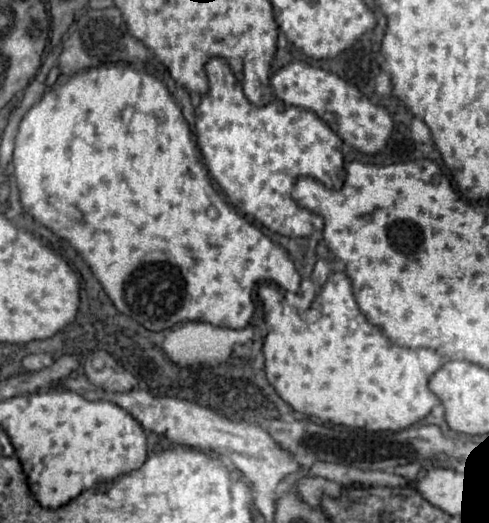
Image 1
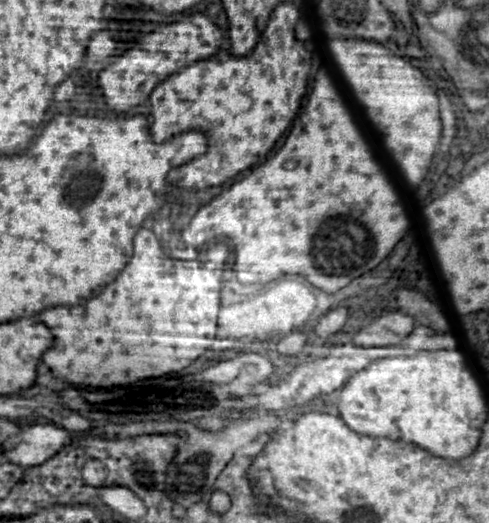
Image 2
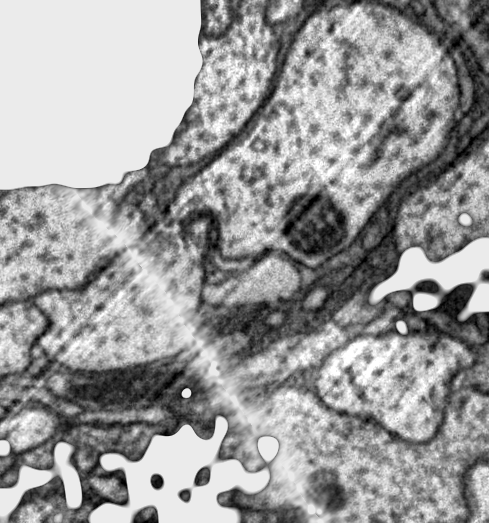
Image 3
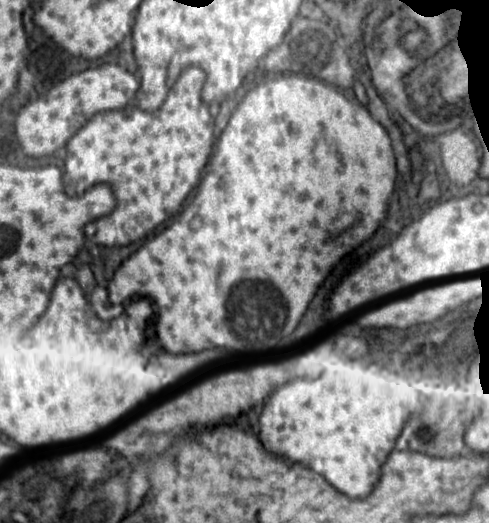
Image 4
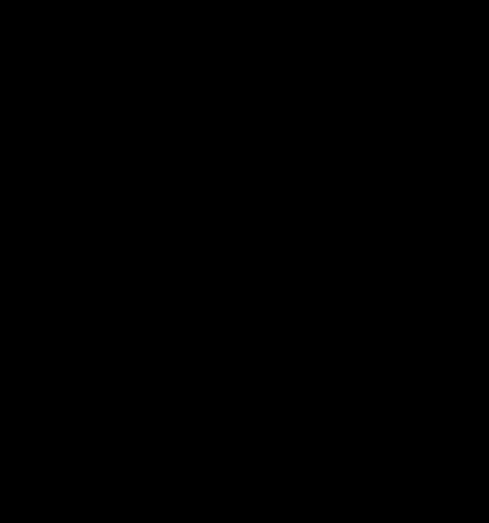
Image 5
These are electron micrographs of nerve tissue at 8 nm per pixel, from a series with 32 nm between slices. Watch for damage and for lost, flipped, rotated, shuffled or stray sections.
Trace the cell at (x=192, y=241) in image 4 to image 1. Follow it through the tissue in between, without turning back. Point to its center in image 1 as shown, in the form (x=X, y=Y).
(x=105, y=160)

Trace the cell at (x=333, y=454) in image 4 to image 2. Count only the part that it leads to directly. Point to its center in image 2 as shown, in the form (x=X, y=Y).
(x=434, y=400)

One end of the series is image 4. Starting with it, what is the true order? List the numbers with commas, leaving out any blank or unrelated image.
4, 1, 3, 2

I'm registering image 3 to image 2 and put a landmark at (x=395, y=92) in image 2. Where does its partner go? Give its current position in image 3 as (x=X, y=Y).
(x=415, y=58)

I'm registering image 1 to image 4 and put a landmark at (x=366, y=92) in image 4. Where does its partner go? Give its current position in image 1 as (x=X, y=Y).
(x=46, y=77)

